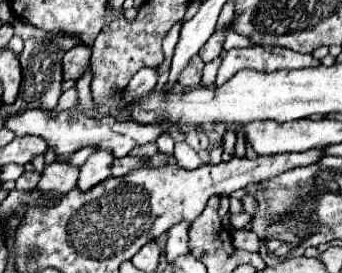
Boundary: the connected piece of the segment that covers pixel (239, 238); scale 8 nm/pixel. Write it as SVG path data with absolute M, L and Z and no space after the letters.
M235 230L233 232L233 244L235 244L235 248L247 250L247 252L259 250L259 240L255 238L255 232L251 232L251 230Z

